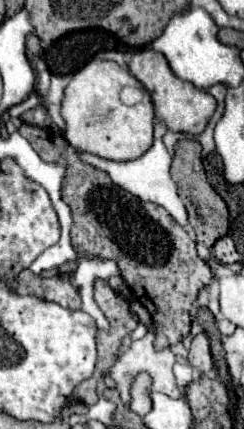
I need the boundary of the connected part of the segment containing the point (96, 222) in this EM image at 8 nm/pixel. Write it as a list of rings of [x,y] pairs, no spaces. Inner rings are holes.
[[[23,124],[19,128],[19,134],[23,134],[23,138],[29,140],[33,150],[45,162],[65,166],[65,180],[63,180],[61,196],[71,206],[71,214],[73,214],[71,244],[77,250],[77,254],[81,258],[115,260],[119,266],[121,278],[129,284],[129,288],[133,292],[143,292],[143,294],[135,294],[137,300],[139,302],[155,302],[155,306],[147,308],[147,310],[163,310],[163,314],[151,314],[153,324],[155,324],[155,348],[163,350],[163,348],[179,344],[189,334],[193,302],[211,284],[211,278],[213,278],[207,262],[203,262],[199,258],[197,248],[195,248],[195,240],[189,236],[189,232],[183,230],[171,218],[171,214],[167,214],[167,210],[163,210],[161,206],[135,198],[133,194],[115,186],[111,182],[111,178],[107,178],[107,174],[103,174],[101,170],[95,170],[91,166],[83,166],[83,162],[79,162],[79,154],[63,140],[61,134],[57,136],[47,128],[39,128],[39,126],[31,126],[31,124]]]

